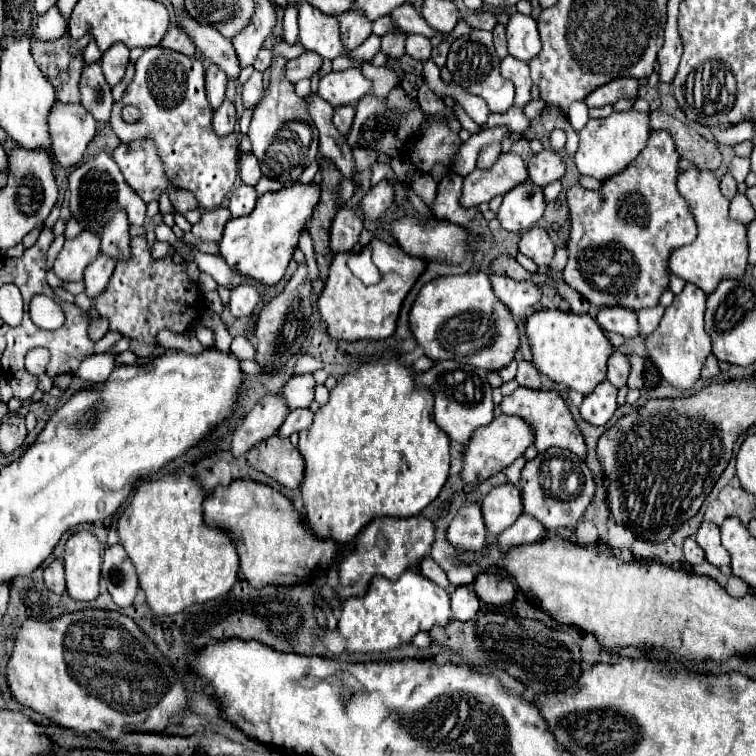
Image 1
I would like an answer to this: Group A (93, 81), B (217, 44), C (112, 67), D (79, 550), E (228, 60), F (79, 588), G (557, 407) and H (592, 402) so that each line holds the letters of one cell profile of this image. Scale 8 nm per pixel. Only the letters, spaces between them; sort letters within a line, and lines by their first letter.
A
B E
C
D F
G
H

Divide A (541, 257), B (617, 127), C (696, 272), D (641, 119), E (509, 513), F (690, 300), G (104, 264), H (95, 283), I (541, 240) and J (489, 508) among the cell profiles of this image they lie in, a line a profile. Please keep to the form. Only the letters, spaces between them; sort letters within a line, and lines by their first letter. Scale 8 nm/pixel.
A I
B D
C
E J
F
G H

